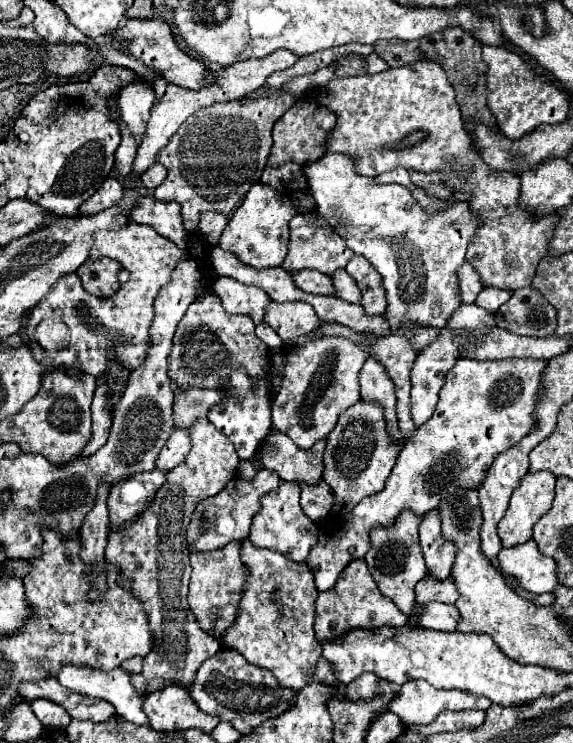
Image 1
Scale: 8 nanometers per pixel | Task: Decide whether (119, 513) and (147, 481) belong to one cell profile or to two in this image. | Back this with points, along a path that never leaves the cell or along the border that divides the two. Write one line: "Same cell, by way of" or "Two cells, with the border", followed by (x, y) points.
Same cell, by way of (137, 506), (147, 493)

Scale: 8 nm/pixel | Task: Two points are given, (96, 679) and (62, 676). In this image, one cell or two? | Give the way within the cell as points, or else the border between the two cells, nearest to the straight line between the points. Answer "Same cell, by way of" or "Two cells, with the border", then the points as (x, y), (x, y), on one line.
Same cell, by way of (80, 683)

